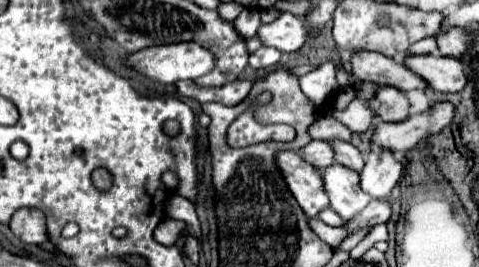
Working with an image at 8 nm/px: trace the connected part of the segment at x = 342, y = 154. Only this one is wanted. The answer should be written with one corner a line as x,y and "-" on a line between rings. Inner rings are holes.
329,140
329,144
333,148
337,164
345,164
345,166
351,166
353,170
361,172
361,168
363,168
365,162
363,162
363,156
357,152
355,146
351,146
345,140

